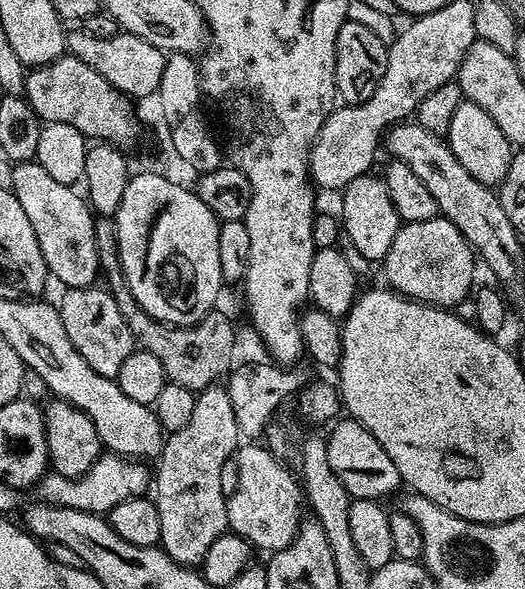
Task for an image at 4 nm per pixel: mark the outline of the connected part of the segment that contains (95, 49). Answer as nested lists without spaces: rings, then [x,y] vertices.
[[[72,28],[66,34],[66,50],[71,57],[82,60],[82,64],[90,64],[102,80],[106,80],[116,90],[122,91],[133,100],[148,98],[160,89],[162,72],[166,61],[165,51],[154,48],[154,44],[146,44],[133,34],[118,33],[109,38],[94,36],[83,28]]]

